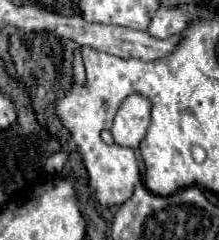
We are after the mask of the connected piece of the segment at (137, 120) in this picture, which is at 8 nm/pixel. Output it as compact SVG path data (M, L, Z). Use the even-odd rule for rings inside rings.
M142 94L126 96L114 116L114 124L112 124L114 144L136 148L150 124L150 110L152 104Z

